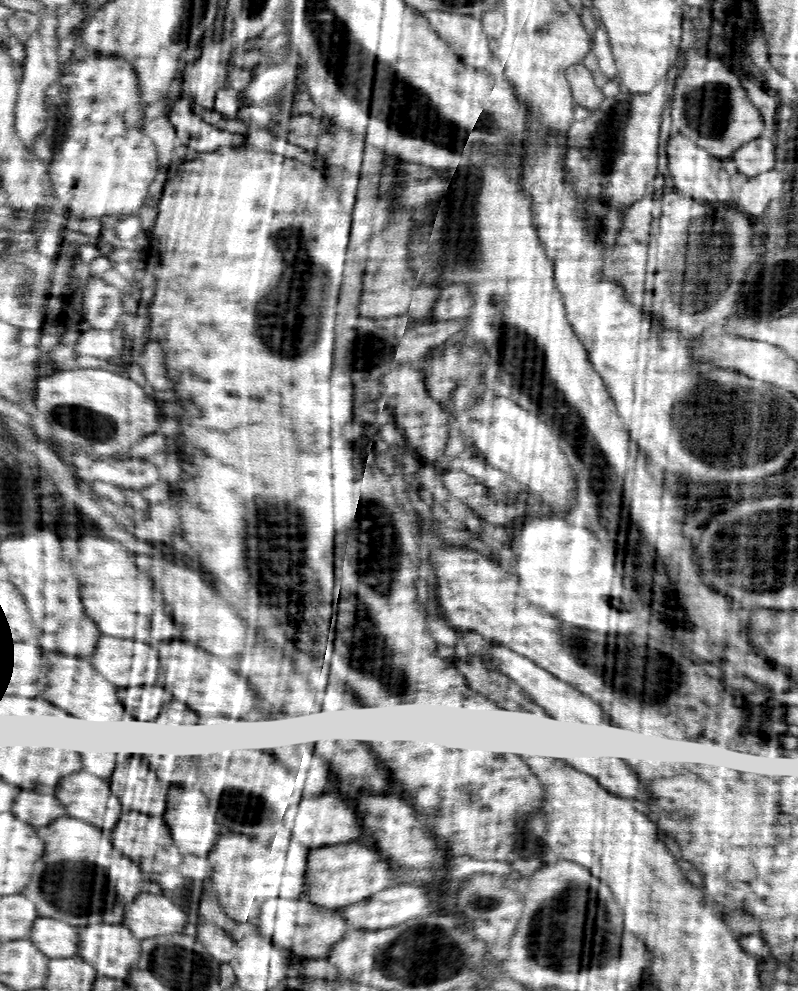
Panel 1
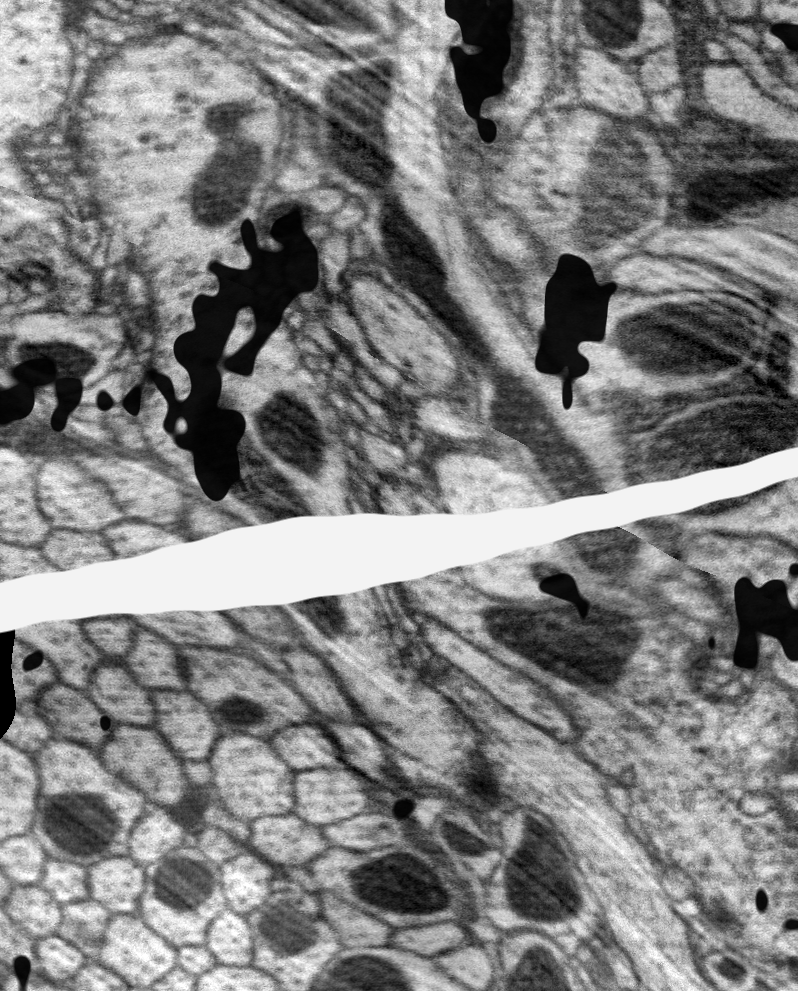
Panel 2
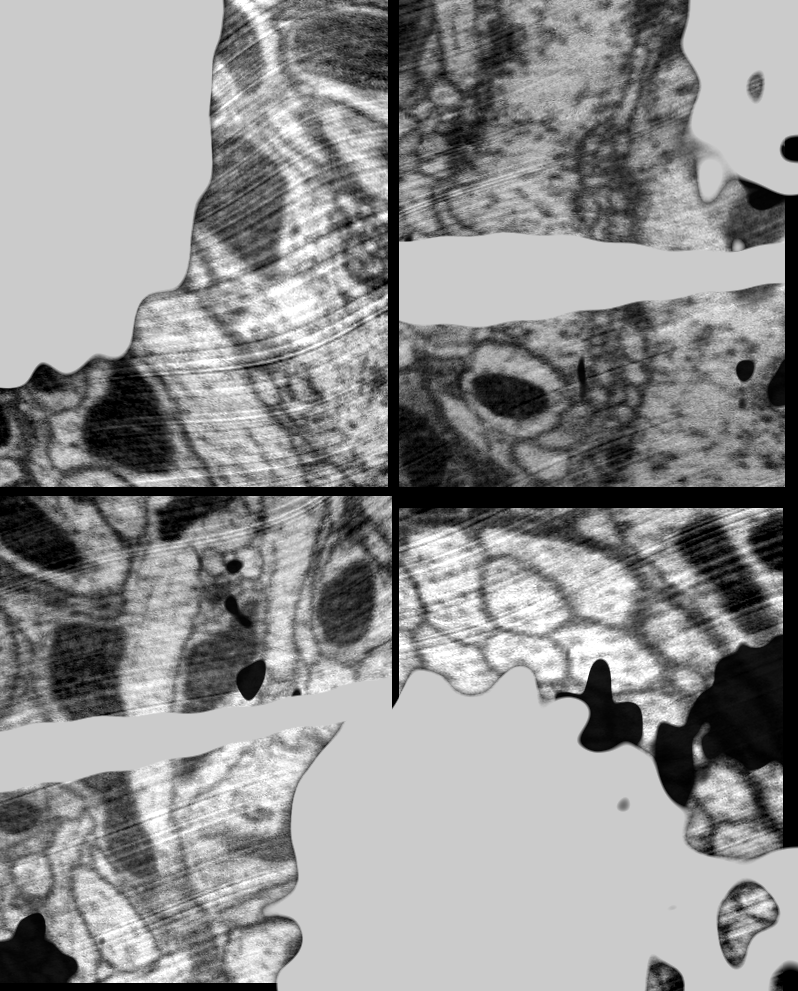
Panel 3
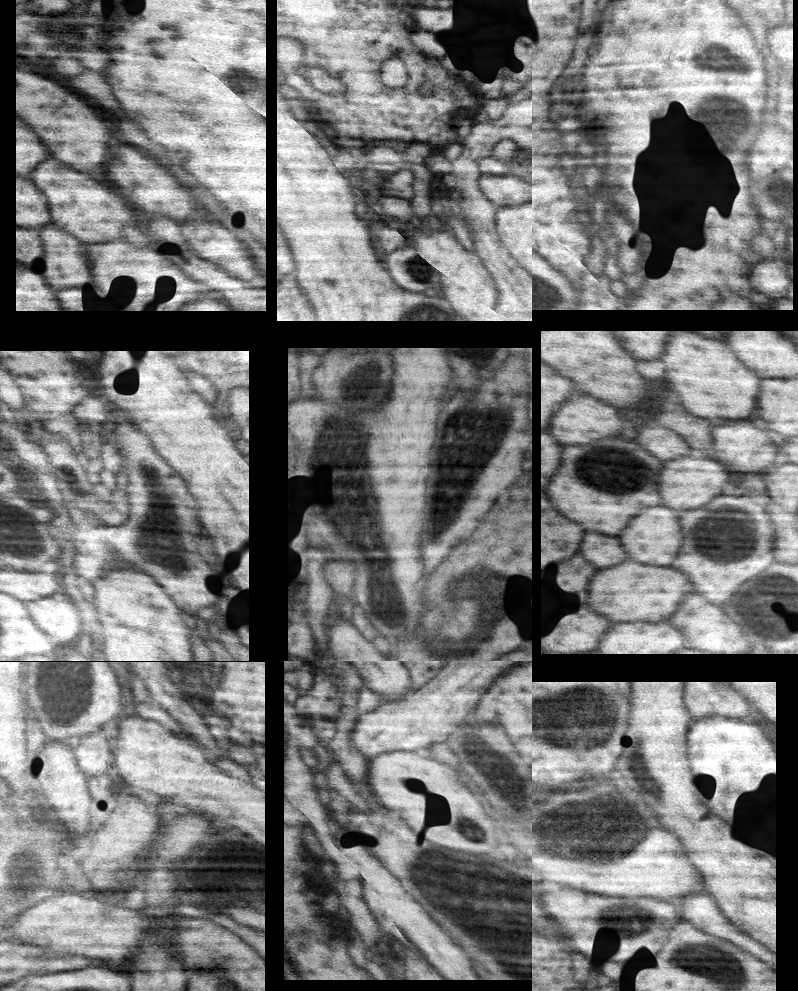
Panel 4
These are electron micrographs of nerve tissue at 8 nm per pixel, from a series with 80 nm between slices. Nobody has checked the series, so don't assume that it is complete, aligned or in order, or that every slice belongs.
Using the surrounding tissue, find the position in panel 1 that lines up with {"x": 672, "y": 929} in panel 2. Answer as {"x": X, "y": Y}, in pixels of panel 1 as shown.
{"x": 737, "y": 971}

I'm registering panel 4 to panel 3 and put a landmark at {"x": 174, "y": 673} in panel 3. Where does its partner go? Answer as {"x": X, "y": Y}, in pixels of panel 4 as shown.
{"x": 431, "y": 443}

